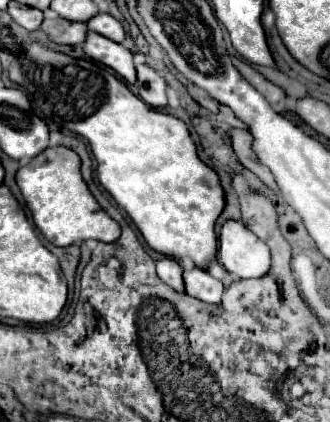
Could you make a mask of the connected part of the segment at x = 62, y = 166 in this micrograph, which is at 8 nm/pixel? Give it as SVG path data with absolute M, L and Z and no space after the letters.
M48 147L28 165L16 173L18 187L32 211L34 225L56 247L68 247L78 241L96 239L102 243L114 243L120 237L120 225L100 209L98 201L90 193L86 181L80 175L80 157L68 147Z

